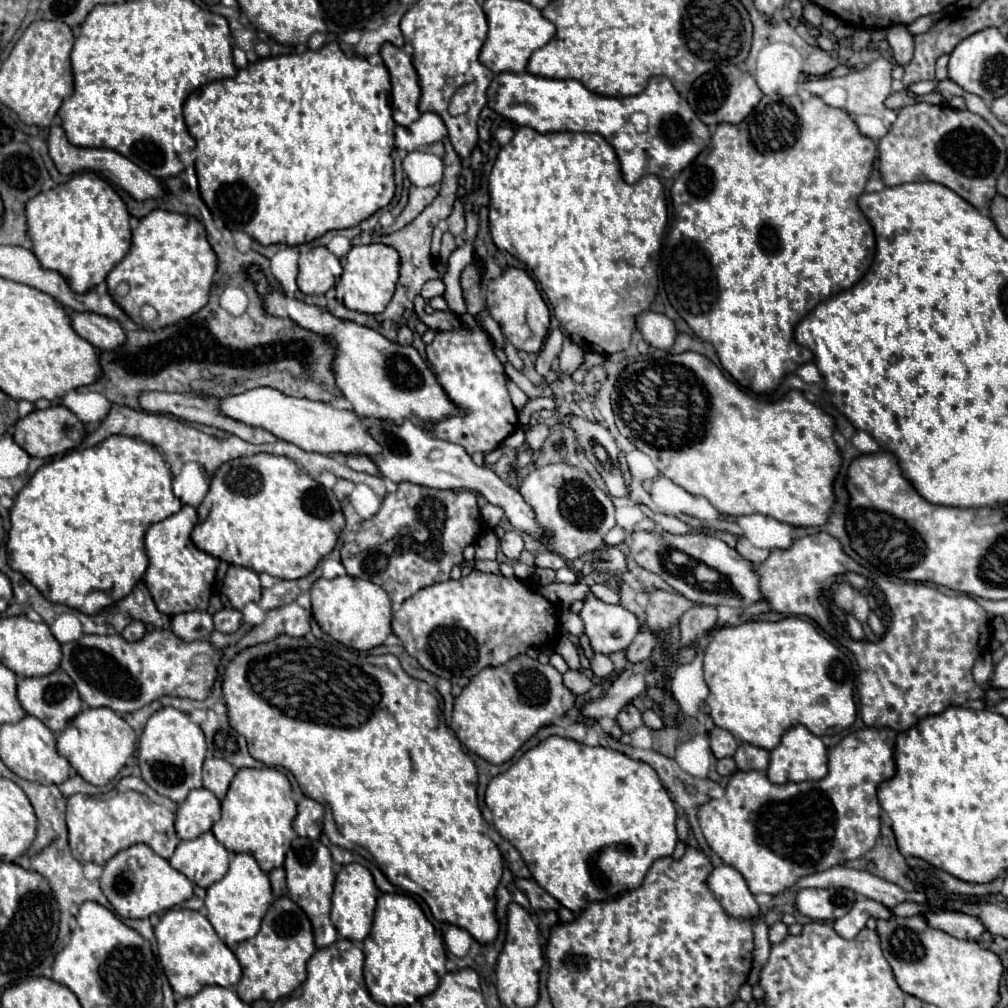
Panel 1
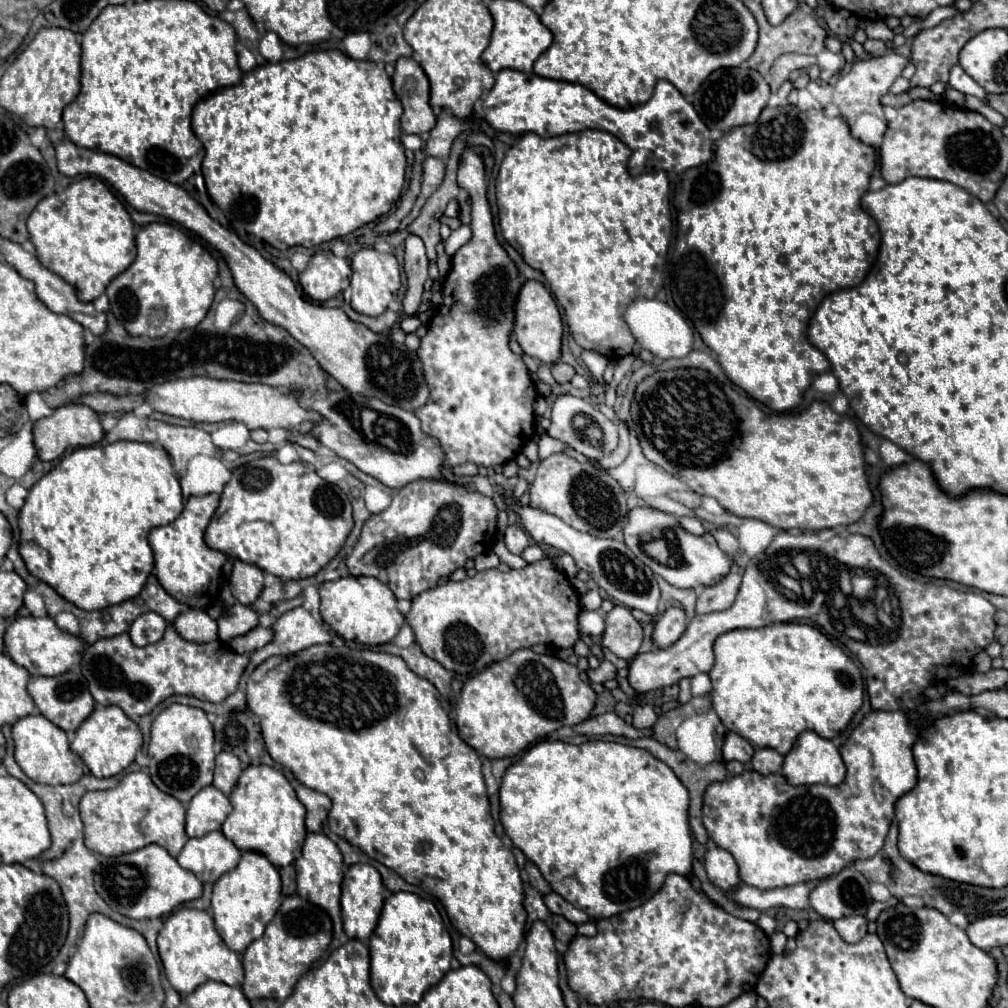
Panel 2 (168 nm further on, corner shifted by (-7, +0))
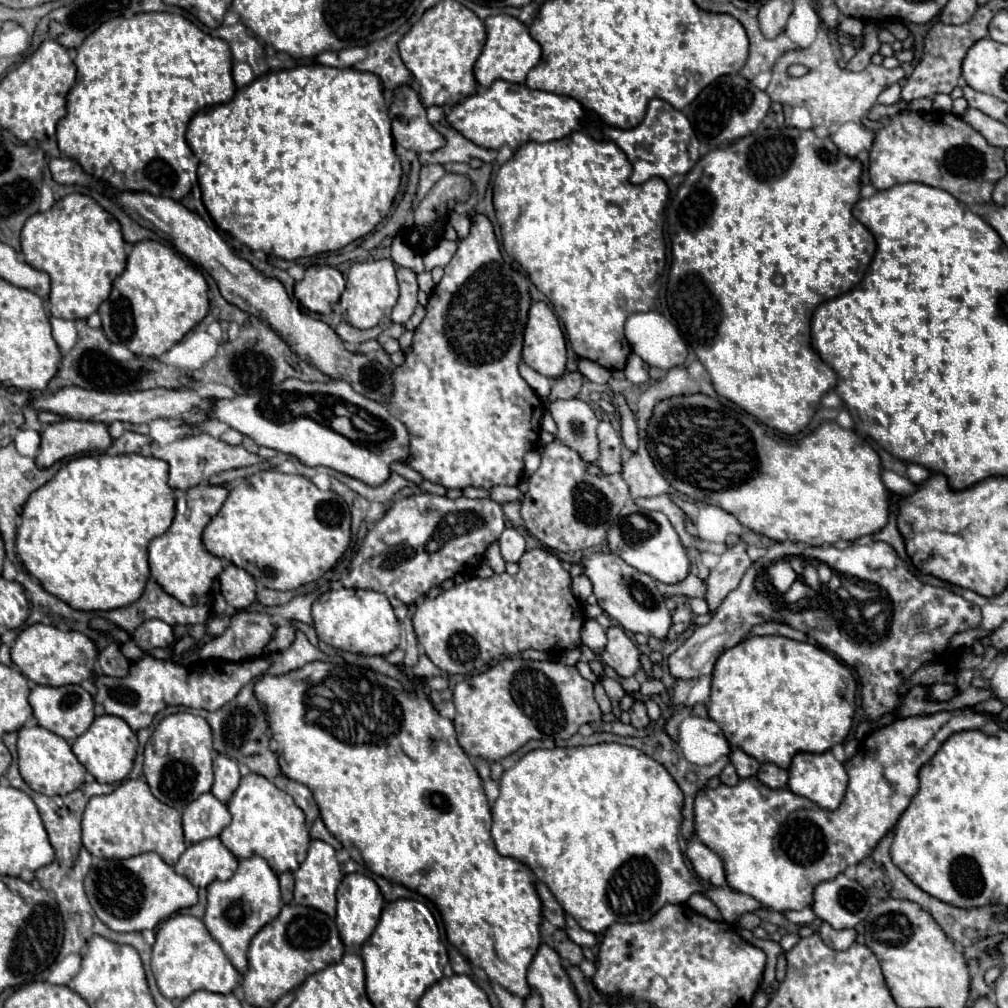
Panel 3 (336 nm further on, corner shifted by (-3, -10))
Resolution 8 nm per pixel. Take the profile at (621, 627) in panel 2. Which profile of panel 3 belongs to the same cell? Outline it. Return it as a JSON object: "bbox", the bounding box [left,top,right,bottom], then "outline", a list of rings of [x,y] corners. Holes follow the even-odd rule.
{"bbox":[602,626,640,676],"outline":[[[620,626],[608,628],[608,644],[602,652],[602,660],[618,676],[634,676],[640,670],[640,652]]]}

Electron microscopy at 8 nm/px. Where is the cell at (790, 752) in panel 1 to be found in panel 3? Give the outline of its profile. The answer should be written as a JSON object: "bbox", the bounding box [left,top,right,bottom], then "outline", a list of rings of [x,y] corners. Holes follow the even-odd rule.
{"bbox":[788,752,848,810],"outline":[[[798,752],[788,768],[788,788],[826,810],[836,810],[844,798],[848,776],[832,752]]]}

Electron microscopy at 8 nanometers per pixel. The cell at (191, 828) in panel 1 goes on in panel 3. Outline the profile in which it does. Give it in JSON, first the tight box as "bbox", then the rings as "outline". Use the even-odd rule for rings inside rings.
{"bbox":[184,792,230,844],"outline":[[[210,792],[184,808],[184,838],[186,844],[194,844],[206,838],[214,838],[230,822],[230,812],[224,802],[214,798]]]}

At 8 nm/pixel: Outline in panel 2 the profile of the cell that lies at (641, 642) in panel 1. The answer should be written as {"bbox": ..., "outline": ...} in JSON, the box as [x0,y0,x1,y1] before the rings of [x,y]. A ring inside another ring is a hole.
{"bbox":[654,608,686,648],"outline":[[[668,608],[654,626],[654,642],[660,648],[668,648],[674,644],[686,630],[686,612],[682,608]]]}

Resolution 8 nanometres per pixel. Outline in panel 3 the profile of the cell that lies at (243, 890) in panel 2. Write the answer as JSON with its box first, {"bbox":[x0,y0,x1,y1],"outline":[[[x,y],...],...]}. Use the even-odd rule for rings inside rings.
{"bbox":[204,856,282,972],"outline":[[[252,856],[240,860],[240,866],[230,880],[212,882],[212,886],[208,886],[208,906],[204,914],[204,924],[210,936],[222,946],[224,954],[234,964],[234,968],[238,972],[244,972],[248,964],[246,952],[250,940],[264,924],[272,922],[278,916],[280,908],[282,908],[282,898],[280,898],[278,876],[264,862],[264,858]]]}

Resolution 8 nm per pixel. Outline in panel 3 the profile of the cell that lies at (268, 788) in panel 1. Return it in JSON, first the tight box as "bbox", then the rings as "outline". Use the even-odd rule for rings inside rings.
{"bbox":[220,772,310,874],"outline":[[[254,772],[244,776],[228,800],[228,810],[232,814],[232,822],[222,830],[220,840],[236,858],[258,854],[276,874],[296,870],[296,866],[304,862],[310,842],[304,812],[294,804],[290,794],[278,790],[268,778]]]}

